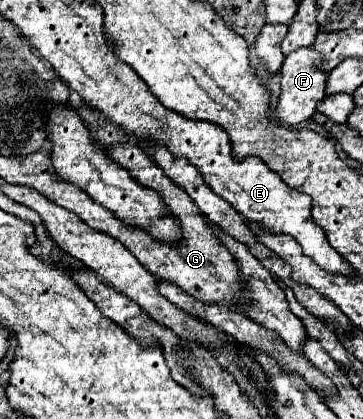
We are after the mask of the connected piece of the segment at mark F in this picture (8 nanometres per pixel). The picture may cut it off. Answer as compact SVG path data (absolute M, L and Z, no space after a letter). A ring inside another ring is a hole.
M302 47L292 51L282 65L282 95L278 101L278 119L284 125L298 125L308 121L316 113L316 105L326 97L328 73L322 67L322 53L316 53L312 47Z

